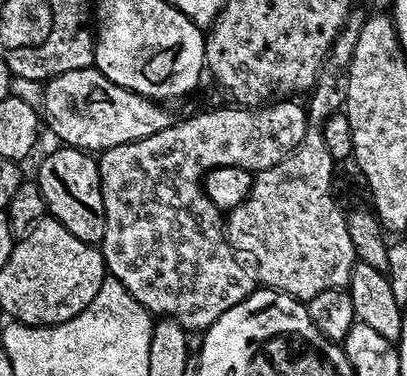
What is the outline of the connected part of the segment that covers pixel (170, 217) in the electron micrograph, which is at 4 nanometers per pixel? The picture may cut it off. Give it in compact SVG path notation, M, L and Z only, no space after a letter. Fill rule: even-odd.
M280 99L263 107L231 107L232 109L212 109L209 113L196 113L193 117L178 122L177 125L176 122L169 123L162 131L158 131L154 135L146 135L146 139L138 139L134 143L122 143L118 147L110 147L99 154L100 190L102 191L106 227L104 228L104 238L99 241L98 248L100 254L104 256L104 268L111 276L117 277L122 283L122 287L126 287L126 291L130 291L130 295L134 295L134 299L138 299L138 303L142 303L142 307L148 310L149 313L160 319L177 321L183 329L203 331L209 329L223 313L230 311L230 307L242 303L253 293L253 274L249 270L249 274L244 270L244 265L240 262L243 260L228 242L226 221L222 216L222 211L218 207L214 207L214 203L204 194L202 182L205 173L210 169L242 167L249 171L259 171L274 167L274 163L278 163L286 155L290 155L294 151L294 147L298 147L298 143L302 143L302 139L308 130L307 108L301 102L299 105L296 101L299 100Z

